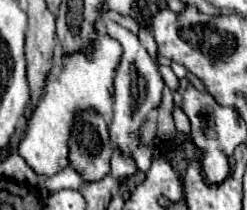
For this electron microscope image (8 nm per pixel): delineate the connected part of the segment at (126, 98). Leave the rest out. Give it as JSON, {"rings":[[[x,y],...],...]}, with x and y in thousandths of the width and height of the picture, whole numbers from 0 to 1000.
{"rings":[[[437,100],[421,119],[421,157],[453,167],[453,186],[470,186],[494,214],[494,271],[486,271],[486,300],[478,300],[470,357],[462,357],[470,443],[462,443],[462,567],[445,595],[445,652],[470,671],[470,690],[486,700],[486,719],[502,738],[526,738],[518,690],[559,690],[543,624],[575,595],[575,576],[599,567],[607,529],[648,500],[664,386],[640,338],[640,310],[623,300],[623,281],[599,262],[599,243],[583,233],[567,186],[534,148],[486,129],[462,100]]]}

